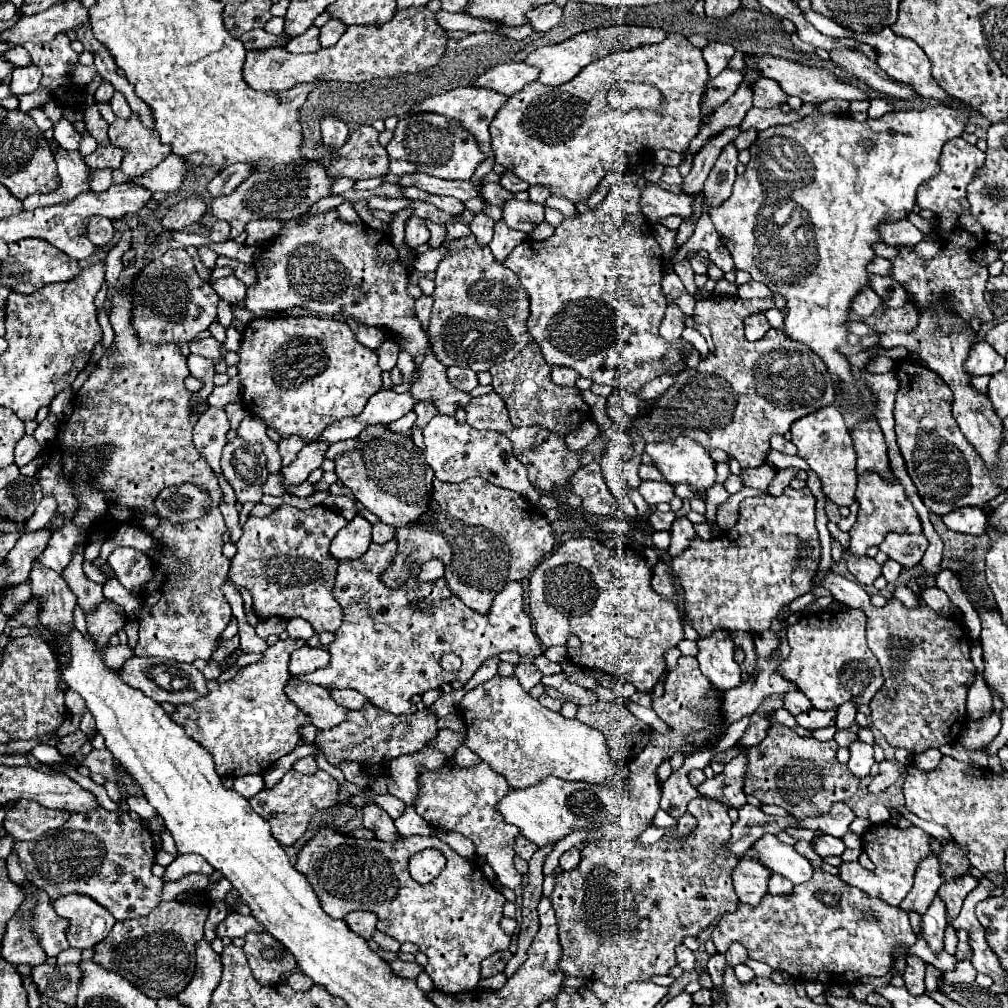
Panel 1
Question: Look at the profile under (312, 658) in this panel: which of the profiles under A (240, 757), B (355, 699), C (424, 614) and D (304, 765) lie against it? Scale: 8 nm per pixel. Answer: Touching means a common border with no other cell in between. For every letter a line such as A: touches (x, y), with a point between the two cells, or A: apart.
A: touches (289, 660)
B: apart
C: touches (317, 668)
D: apart

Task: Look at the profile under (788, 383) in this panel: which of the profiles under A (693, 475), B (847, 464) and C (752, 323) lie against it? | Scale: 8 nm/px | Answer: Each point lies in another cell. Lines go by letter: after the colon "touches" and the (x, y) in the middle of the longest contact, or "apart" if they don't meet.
A: touches (683, 437)
B: touches (809, 414)
C: touches (743, 328)

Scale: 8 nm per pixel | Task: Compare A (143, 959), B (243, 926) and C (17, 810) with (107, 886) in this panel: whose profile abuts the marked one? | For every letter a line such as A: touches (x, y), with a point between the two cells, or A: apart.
A: touches (138, 917)
B: apart
C: touches (45, 832)

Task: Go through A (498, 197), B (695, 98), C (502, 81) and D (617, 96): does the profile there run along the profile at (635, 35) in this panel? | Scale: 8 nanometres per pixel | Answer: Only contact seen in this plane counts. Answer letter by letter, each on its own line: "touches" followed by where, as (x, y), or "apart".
A: apart
B: touches (602, 58)
C: touches (537, 69)
D: apart

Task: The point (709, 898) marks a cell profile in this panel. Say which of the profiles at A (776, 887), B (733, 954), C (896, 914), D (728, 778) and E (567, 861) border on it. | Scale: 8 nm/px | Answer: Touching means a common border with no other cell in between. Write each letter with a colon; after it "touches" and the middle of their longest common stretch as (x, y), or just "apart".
A: apart
B: apart
C: touches (726, 913)
D: touches (714, 799)
E: touches (577, 864)

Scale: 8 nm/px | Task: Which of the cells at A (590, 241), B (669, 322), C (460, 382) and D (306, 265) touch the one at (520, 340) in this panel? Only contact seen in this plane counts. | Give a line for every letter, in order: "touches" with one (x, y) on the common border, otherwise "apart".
A: touches (525, 293)
B: apart
C: touches (463, 367)
D: touches (438, 359)

